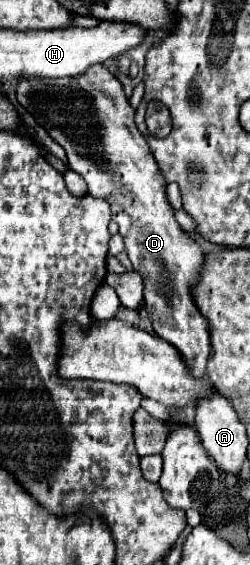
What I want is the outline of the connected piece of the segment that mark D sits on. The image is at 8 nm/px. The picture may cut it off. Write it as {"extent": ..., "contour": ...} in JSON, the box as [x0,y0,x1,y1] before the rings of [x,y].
{"extent":[17,64,211,378],"contour":[[[95,64],[87,68],[85,74],[75,78],[23,78],[17,84],[17,100],[35,116],[35,120],[49,132],[49,136],[65,148],[69,168],[85,178],[89,194],[111,204],[111,218],[119,226],[119,234],[123,236],[133,270],[143,278],[145,310],[151,318],[155,334],[177,348],[193,378],[203,378],[211,350],[209,330],[205,318],[199,314],[199,310],[195,310],[191,298],[191,284],[199,280],[203,266],[203,250],[181,230],[173,216],[173,208],[165,200],[167,184],[155,166],[155,158],[147,146],[147,140],[135,126],[135,110],[129,106],[121,82],[103,64]]]}

